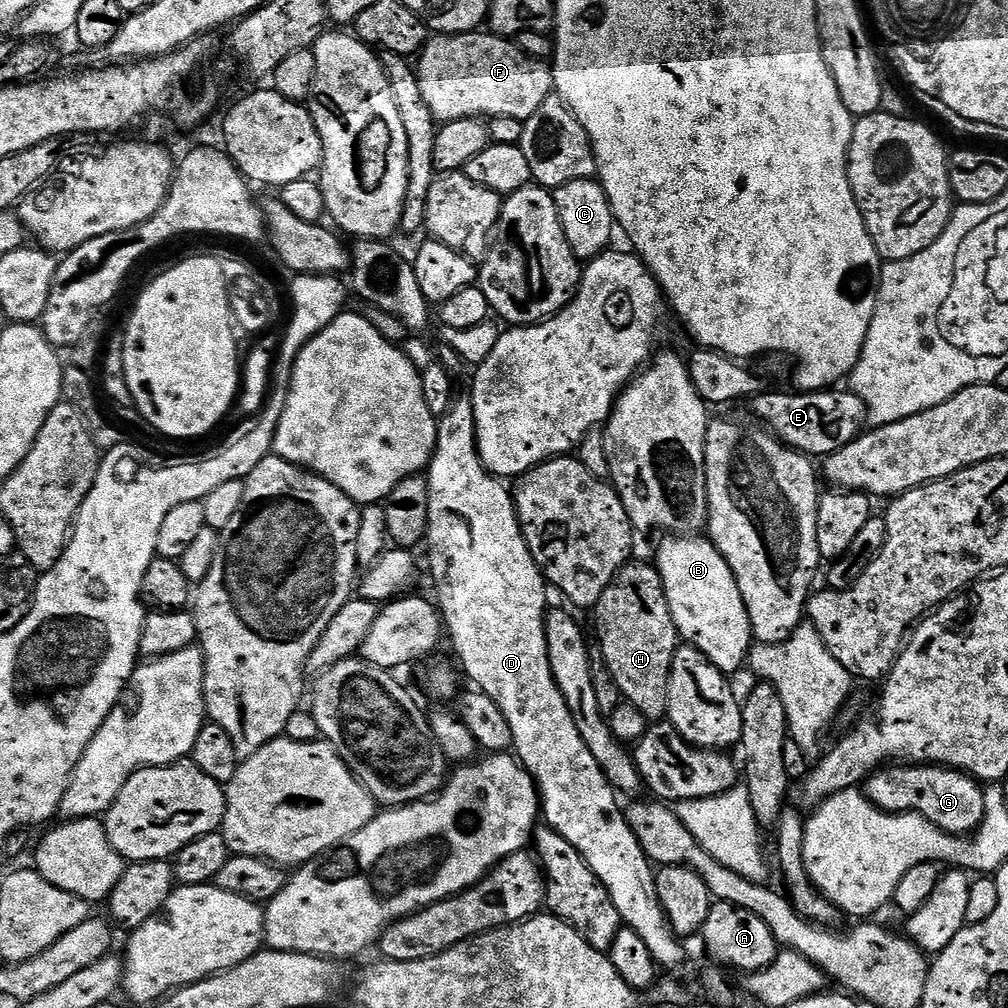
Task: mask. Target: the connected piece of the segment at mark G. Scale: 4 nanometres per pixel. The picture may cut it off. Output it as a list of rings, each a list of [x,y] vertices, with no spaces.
[[[939,764],[884,766],[872,773],[862,791],[870,803],[884,812],[917,812],[934,826],[952,836],[967,836],[976,831],[984,817],[984,788],[967,772]]]

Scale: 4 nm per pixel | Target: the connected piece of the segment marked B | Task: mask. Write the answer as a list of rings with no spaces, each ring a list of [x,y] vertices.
[[[668,534],[661,540],[664,541],[656,548],[654,567],[660,571],[679,639],[698,649],[720,672],[733,674],[740,667],[743,669],[754,637],[738,582],[726,558],[722,558],[708,538],[681,538]]]

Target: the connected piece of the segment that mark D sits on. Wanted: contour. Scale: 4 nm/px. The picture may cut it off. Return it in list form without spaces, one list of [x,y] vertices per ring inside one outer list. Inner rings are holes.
[[[453,399],[452,405],[448,407],[448,411],[439,417],[436,425],[436,450],[432,453],[432,459],[428,462],[426,479],[428,489],[430,490],[428,534],[426,537],[426,545],[428,544],[428,564],[432,567],[432,580],[436,583],[437,594],[440,595],[438,607],[442,617],[443,627],[446,629],[447,639],[448,636],[452,639],[452,648],[456,651],[456,656],[460,659],[460,664],[464,667],[465,674],[476,683],[473,685],[475,685],[479,691],[485,692],[488,697],[495,702],[498,710],[502,710],[502,714],[506,714],[506,722],[510,722],[510,734],[512,735],[514,755],[516,759],[523,764],[525,770],[531,774],[532,781],[536,783],[536,790],[540,793],[542,816],[543,819],[548,819],[545,820],[547,827],[553,828],[558,834],[562,834],[562,838],[566,838],[566,842],[570,842],[570,846],[574,846],[574,850],[578,850],[578,854],[582,854],[582,858],[588,863],[592,873],[599,878],[602,886],[606,886],[606,890],[618,910],[620,919],[625,925],[639,925],[639,920],[644,924],[652,923],[650,947],[652,950],[652,959],[656,961],[657,965],[663,969],[664,967],[678,967],[685,960],[686,952],[681,945],[683,943],[669,926],[668,920],[665,918],[664,912],[661,909],[661,904],[658,902],[654,865],[642,850],[642,846],[638,842],[634,830],[630,830],[625,809],[622,807],[622,804],[620,808],[619,802],[616,801],[616,799],[618,799],[616,789],[613,788],[610,781],[606,778],[604,771],[598,766],[594,754],[590,754],[586,742],[582,742],[582,734],[578,734],[578,726],[574,726],[574,718],[566,706],[566,698],[562,698],[562,690],[558,690],[558,686],[554,682],[554,674],[550,670],[548,643],[546,642],[546,626],[544,625],[546,613],[550,608],[550,605],[548,605],[548,592],[550,593],[550,588],[544,579],[540,565],[534,562],[534,558],[530,554],[530,550],[524,541],[524,535],[520,529],[520,518],[516,514],[516,502],[513,493],[510,491],[510,488],[504,485],[507,483],[505,483],[503,479],[497,478],[485,470],[484,463],[480,461],[480,455],[476,449],[476,423],[474,422],[474,410],[472,409],[471,399]]]

